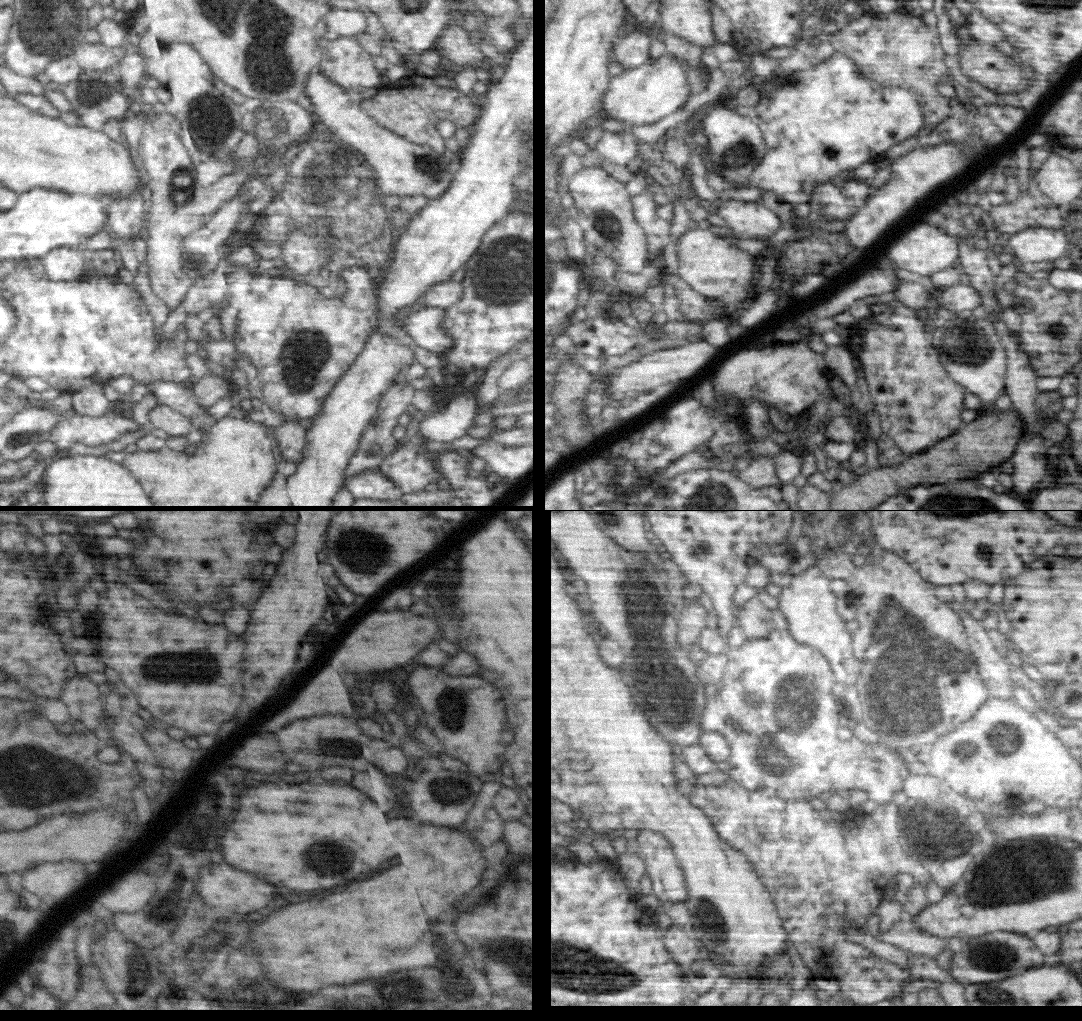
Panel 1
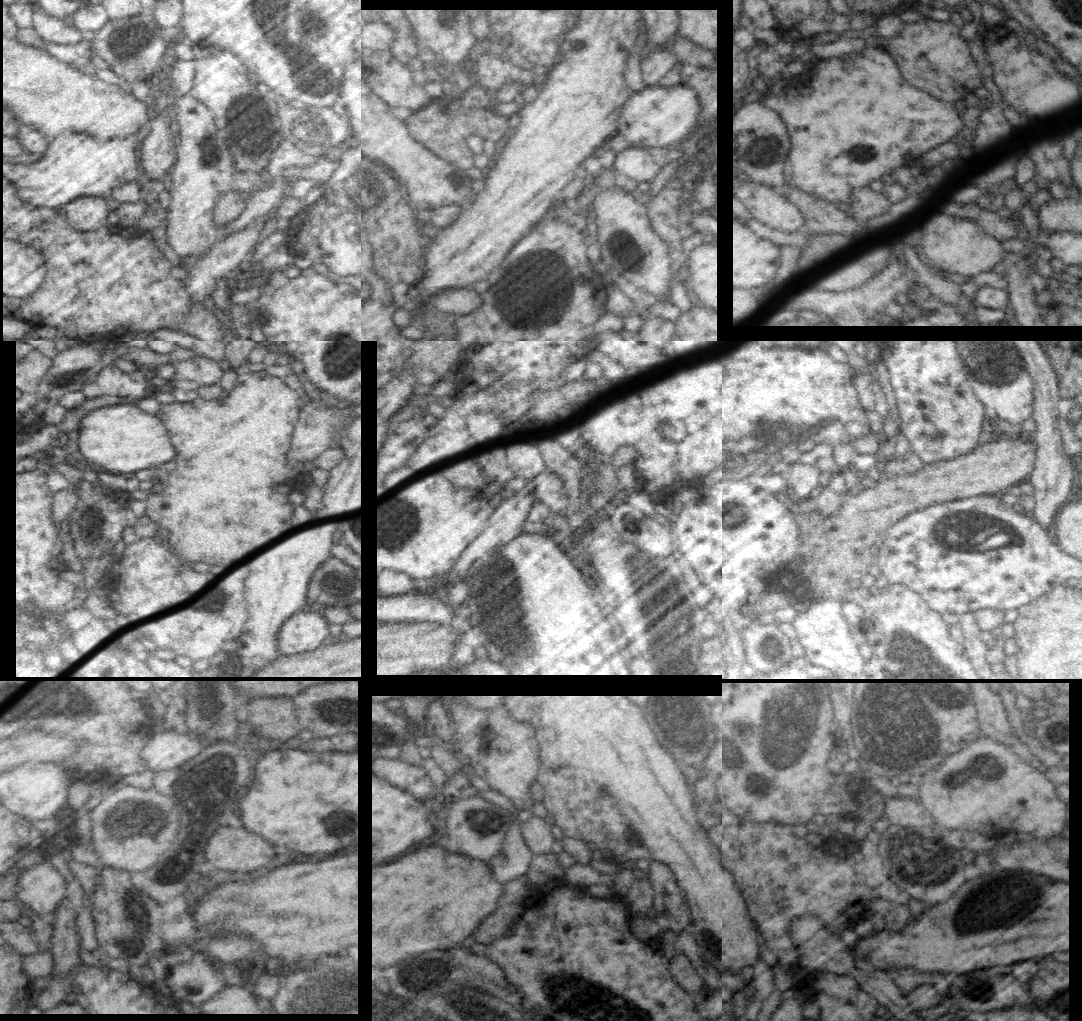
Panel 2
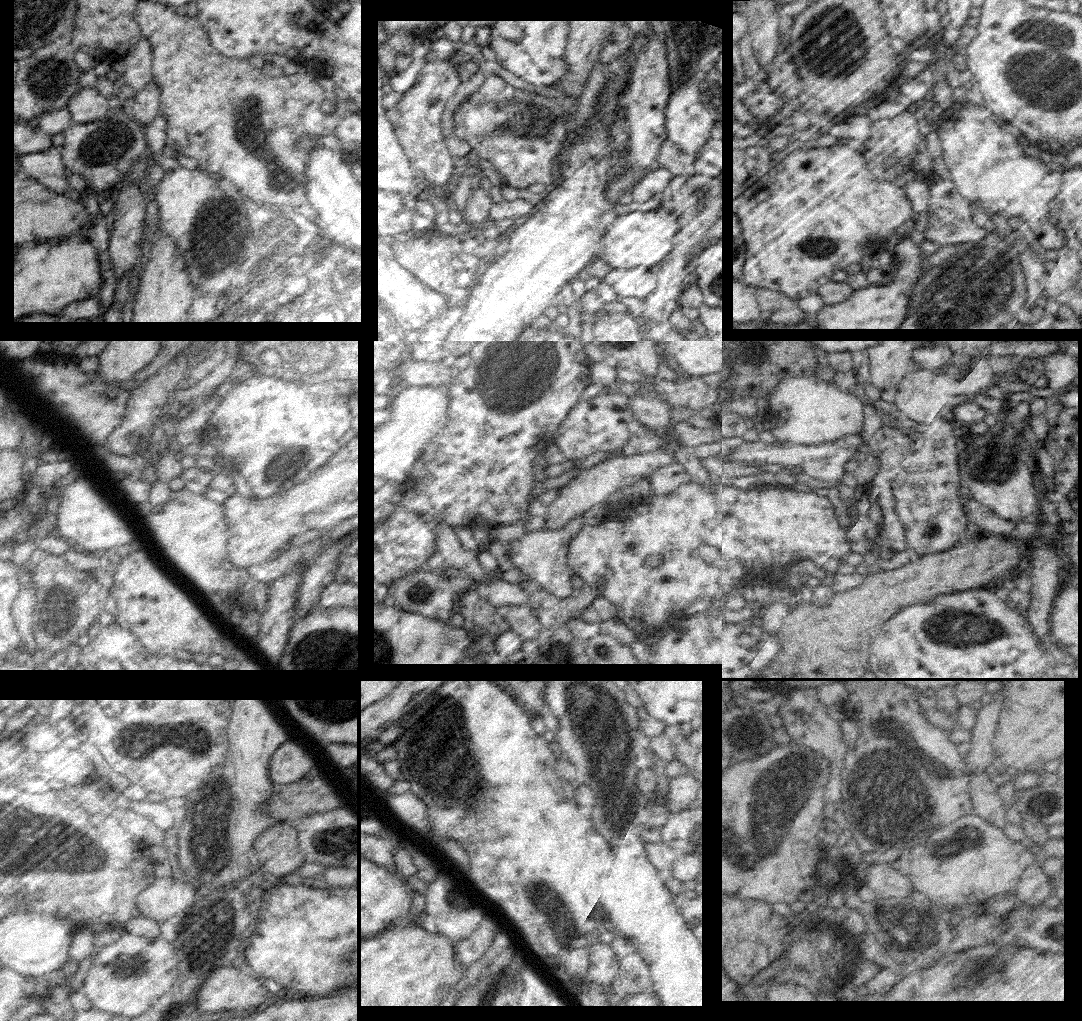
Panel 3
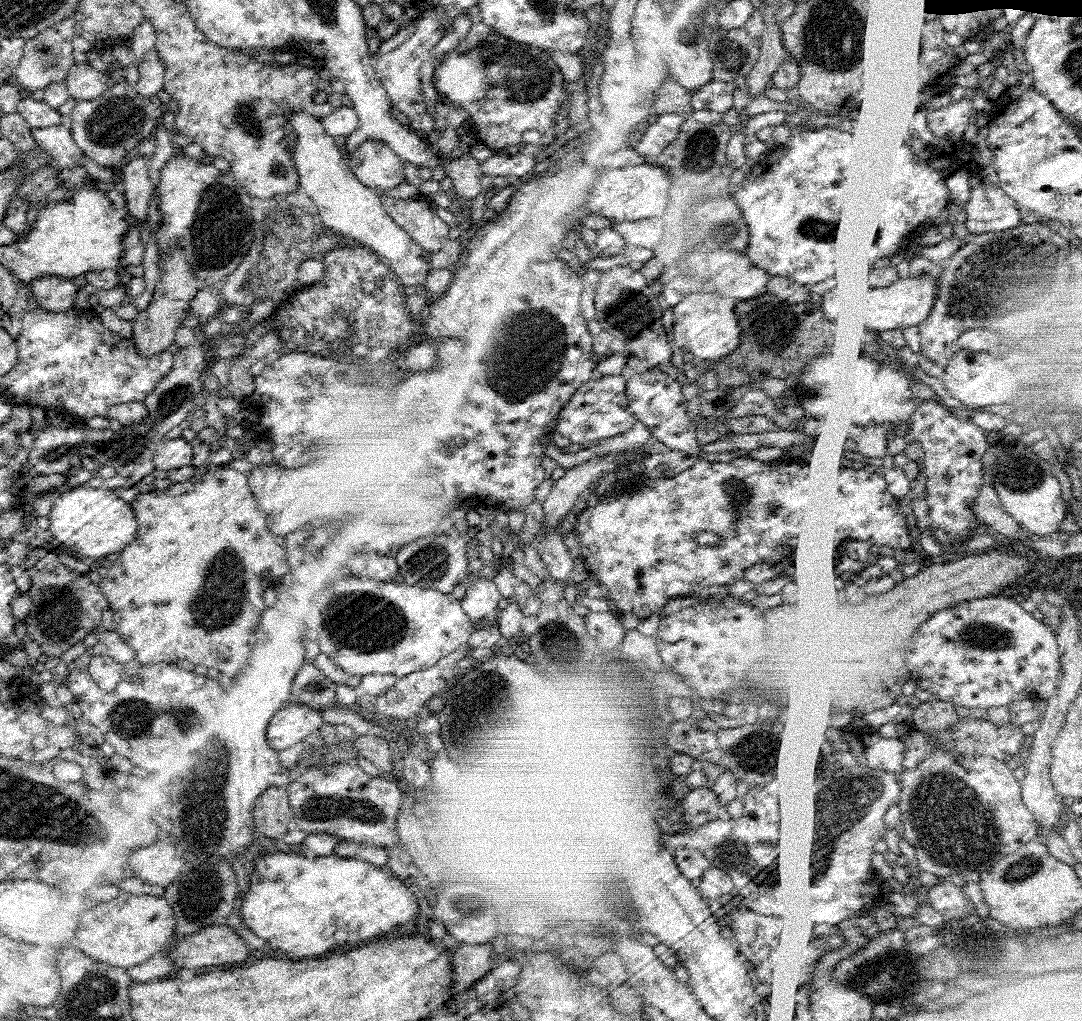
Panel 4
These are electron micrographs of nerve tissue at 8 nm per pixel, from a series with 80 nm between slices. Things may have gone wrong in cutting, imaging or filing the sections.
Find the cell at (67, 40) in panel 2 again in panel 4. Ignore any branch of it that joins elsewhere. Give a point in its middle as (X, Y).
(37, 113)

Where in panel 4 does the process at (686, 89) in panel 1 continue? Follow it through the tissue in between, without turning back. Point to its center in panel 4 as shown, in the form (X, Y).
(625, 195)

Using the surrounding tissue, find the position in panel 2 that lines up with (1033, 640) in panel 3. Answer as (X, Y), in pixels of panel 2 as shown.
(1043, 548)

